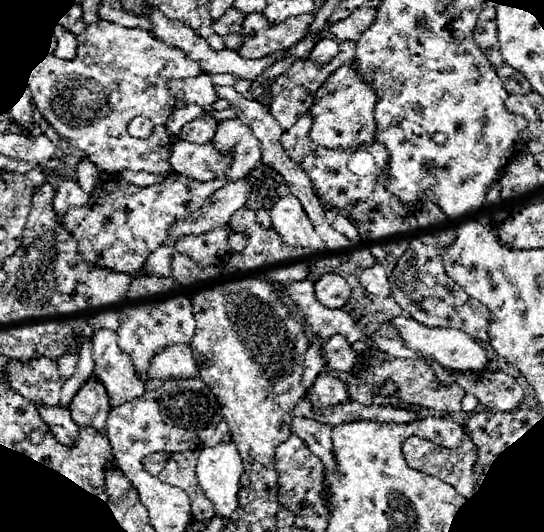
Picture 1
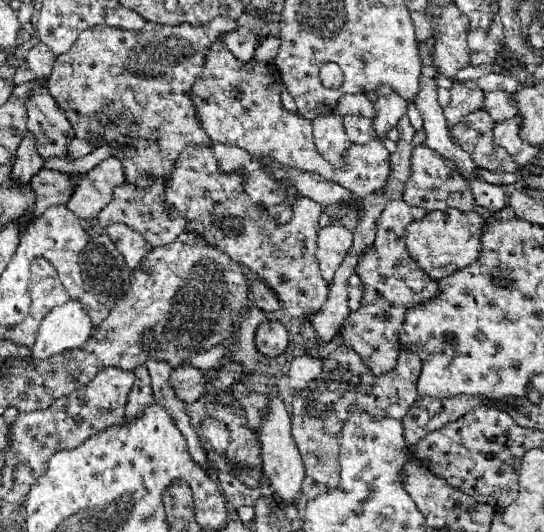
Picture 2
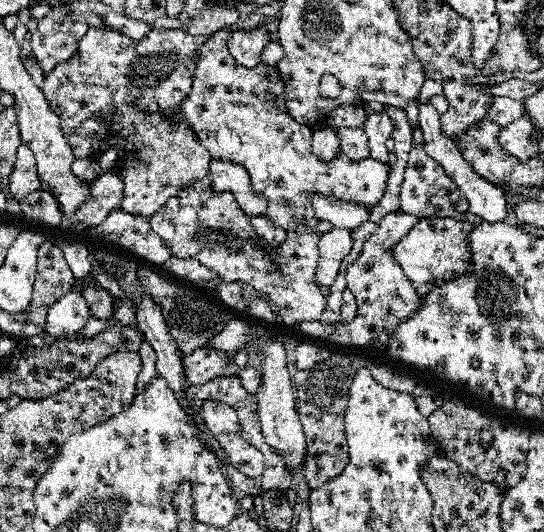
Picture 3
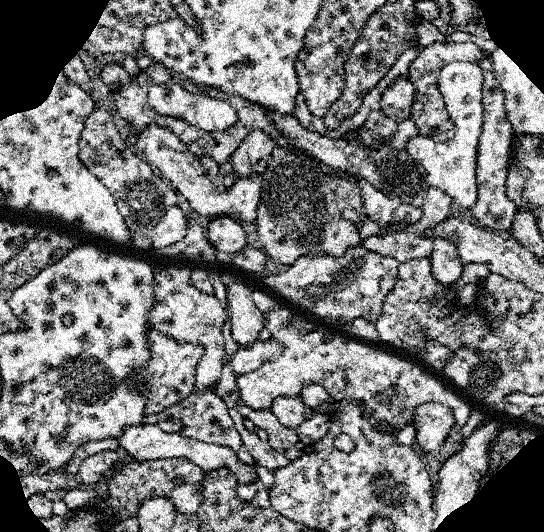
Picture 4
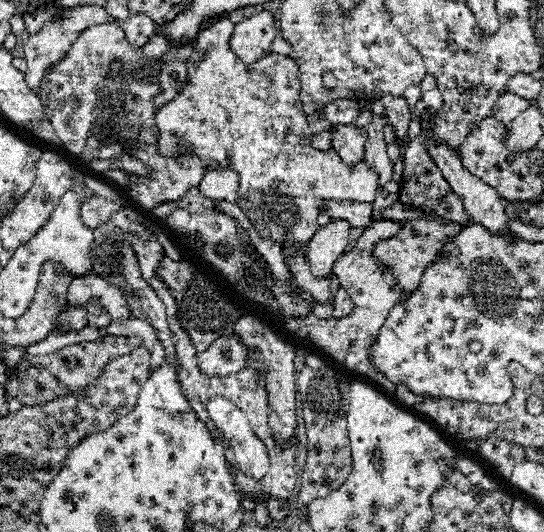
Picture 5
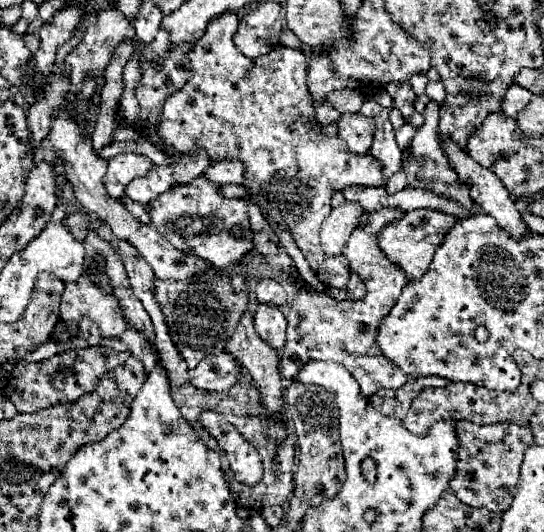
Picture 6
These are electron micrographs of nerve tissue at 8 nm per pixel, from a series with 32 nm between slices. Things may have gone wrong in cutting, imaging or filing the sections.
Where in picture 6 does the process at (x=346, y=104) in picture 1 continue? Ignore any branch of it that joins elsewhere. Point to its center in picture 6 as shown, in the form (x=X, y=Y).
(x=411, y=243)

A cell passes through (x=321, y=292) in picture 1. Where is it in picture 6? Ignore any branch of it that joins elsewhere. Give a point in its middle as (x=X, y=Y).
(x=270, y=322)

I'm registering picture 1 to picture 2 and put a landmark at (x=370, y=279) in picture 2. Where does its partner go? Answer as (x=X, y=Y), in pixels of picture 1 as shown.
(x=336, y=201)

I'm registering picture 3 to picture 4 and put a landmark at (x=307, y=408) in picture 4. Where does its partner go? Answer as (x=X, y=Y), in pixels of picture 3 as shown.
(x=338, y=137)

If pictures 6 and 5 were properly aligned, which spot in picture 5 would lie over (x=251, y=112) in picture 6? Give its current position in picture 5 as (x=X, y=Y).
(x=245, y=121)

